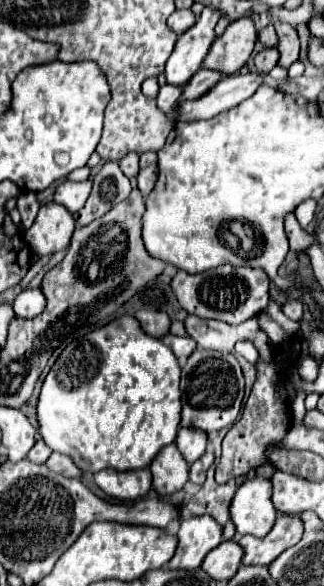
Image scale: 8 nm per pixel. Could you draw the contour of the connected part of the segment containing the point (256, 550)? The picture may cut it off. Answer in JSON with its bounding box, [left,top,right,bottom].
[238,515,304,565]

